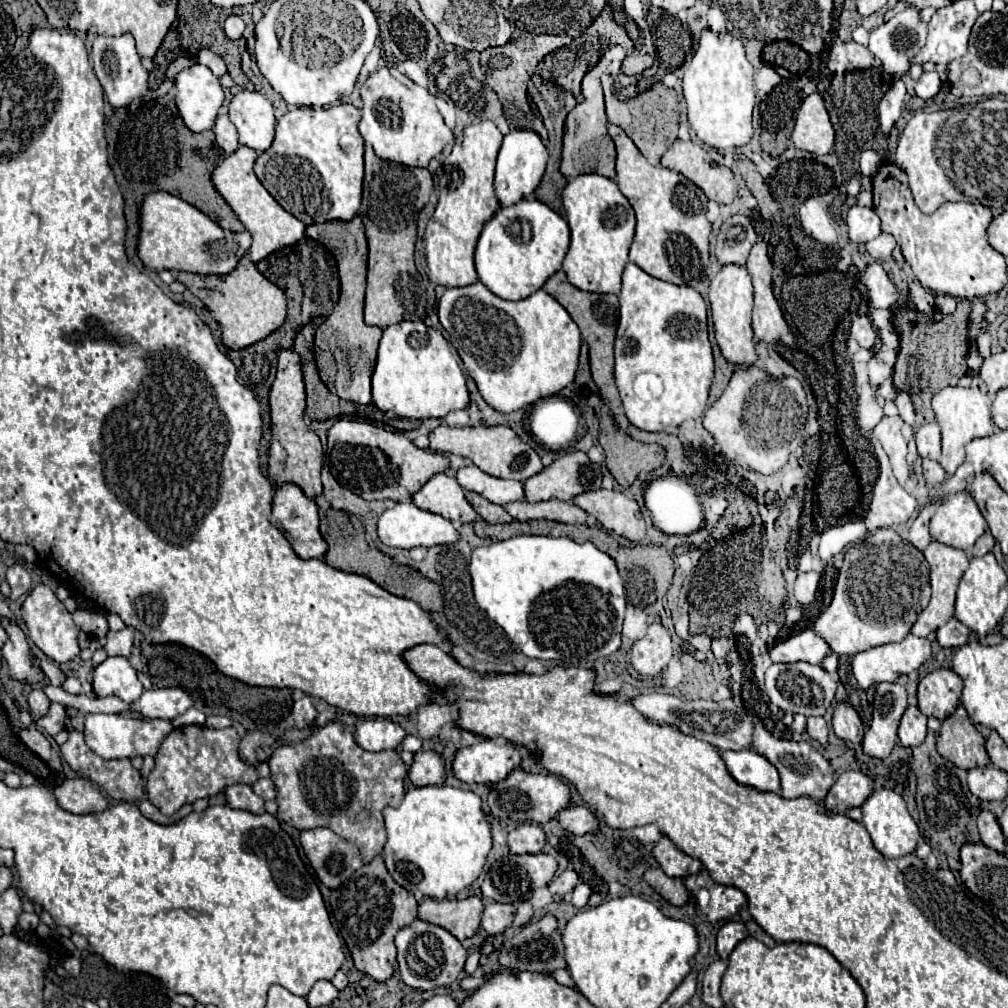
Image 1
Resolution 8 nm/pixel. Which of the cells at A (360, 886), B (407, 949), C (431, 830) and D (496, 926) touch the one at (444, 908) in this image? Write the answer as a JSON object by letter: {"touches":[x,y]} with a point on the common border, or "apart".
{"A":{"touches":[417,908]},"B":{"touches":[440,927]},"C":{"touches":[437,898]},"D":{"touches":[481,913]}}

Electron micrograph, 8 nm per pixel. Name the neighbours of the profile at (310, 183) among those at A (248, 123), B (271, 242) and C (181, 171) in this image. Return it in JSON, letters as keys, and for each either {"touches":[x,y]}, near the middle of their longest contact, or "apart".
{"A":{"touches":[273,138]},"B":{"touches":[271,194]},"C":"apart"}

